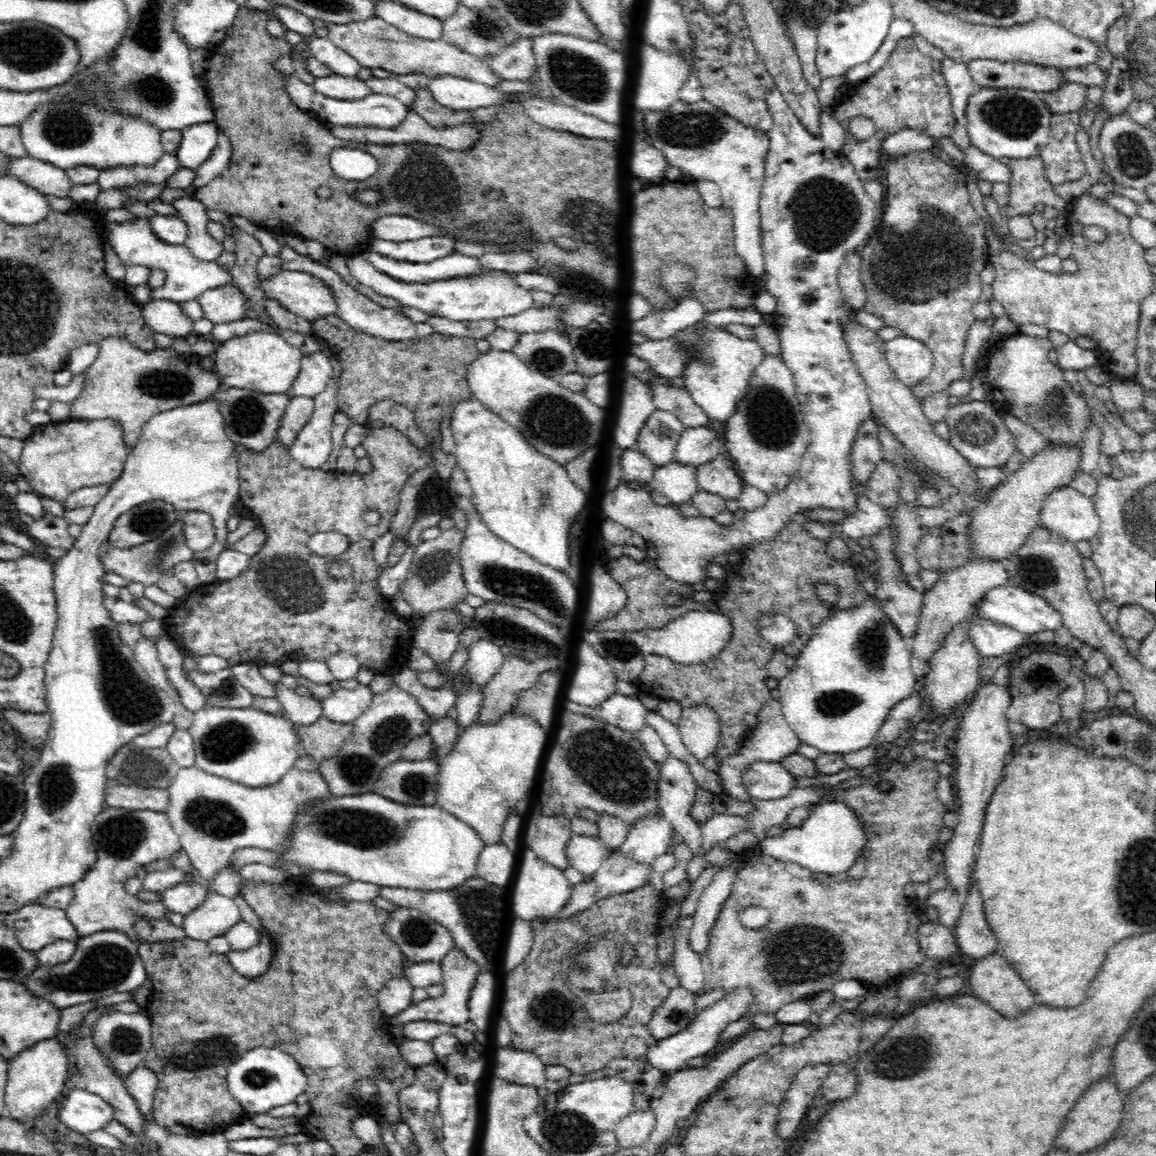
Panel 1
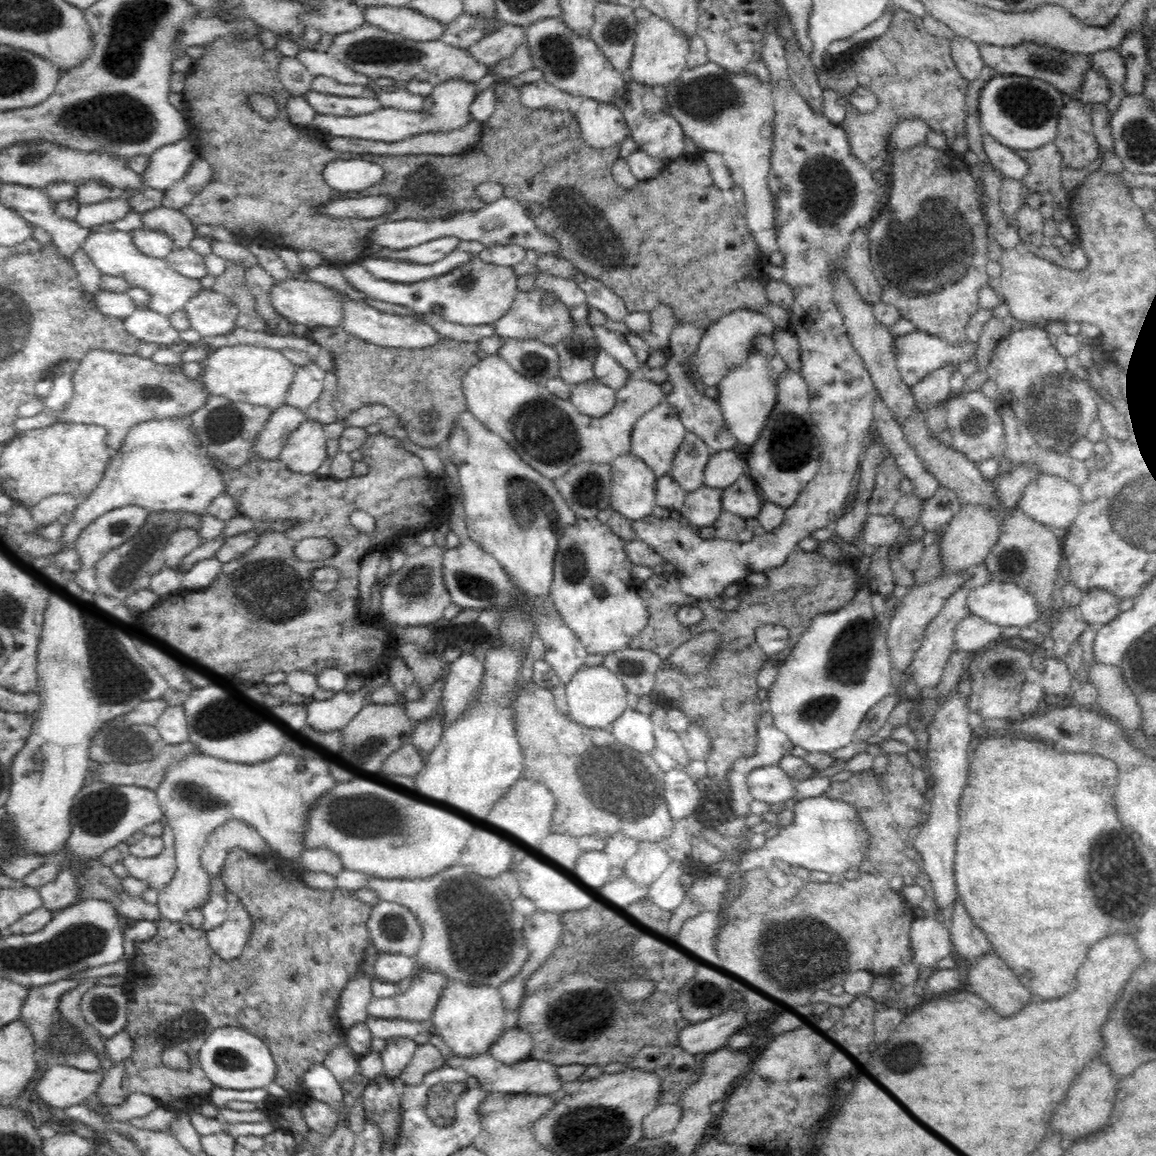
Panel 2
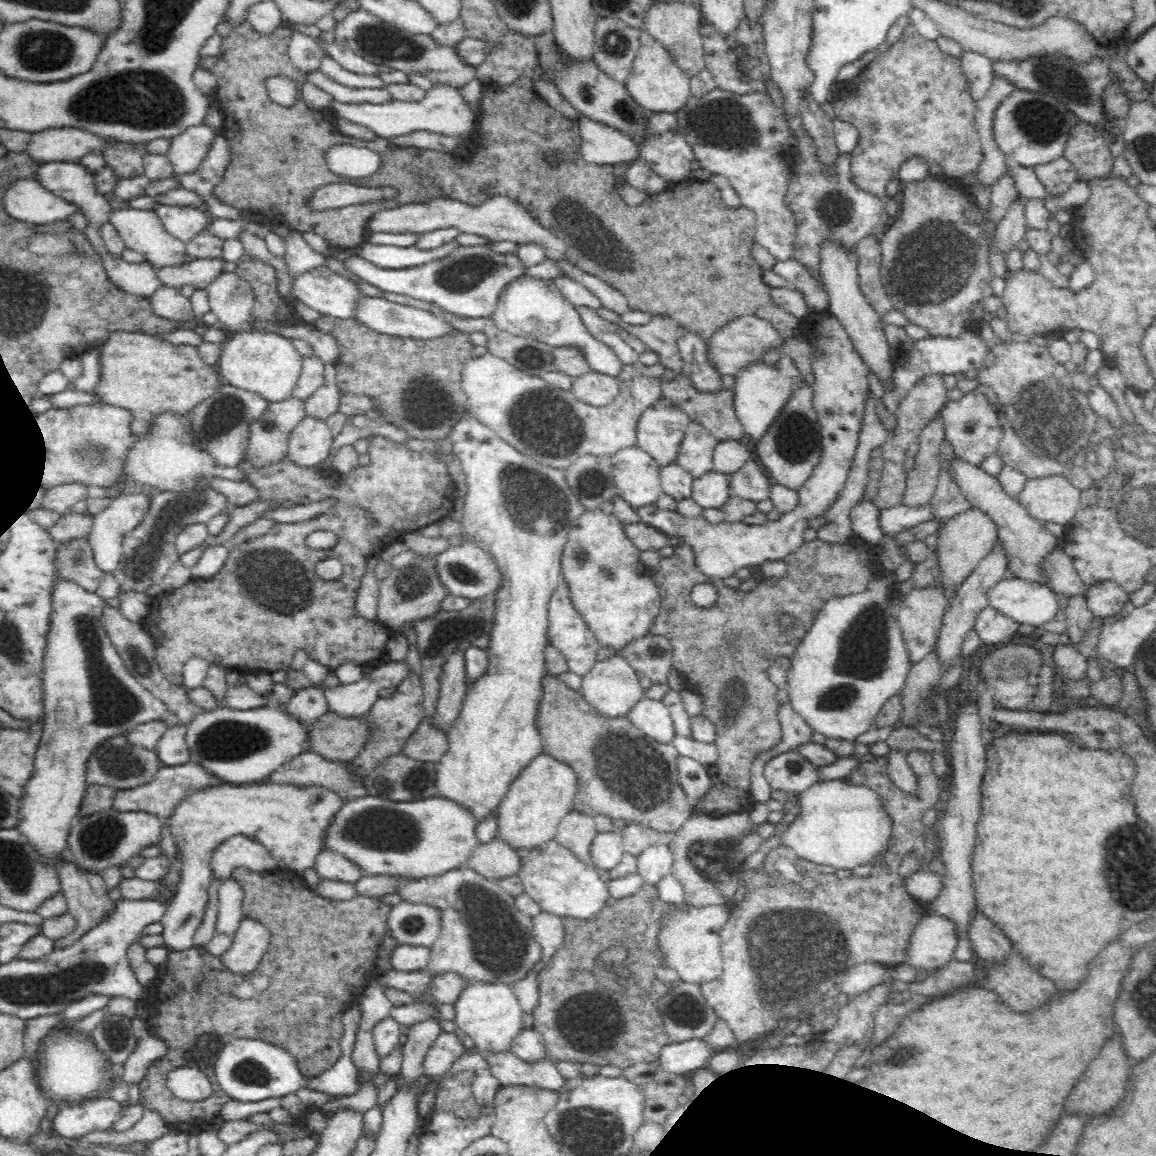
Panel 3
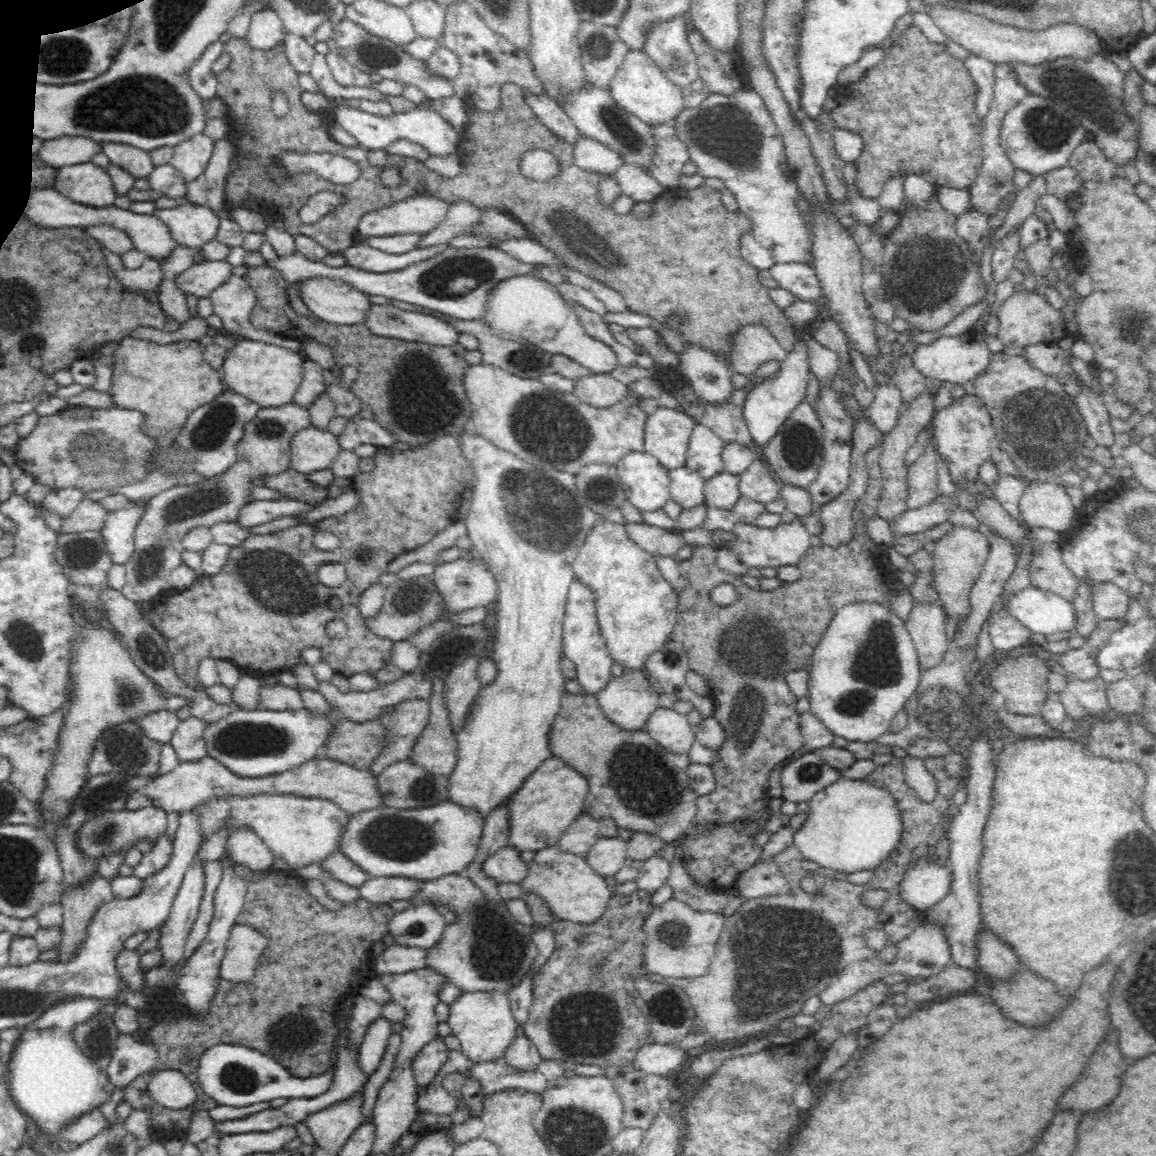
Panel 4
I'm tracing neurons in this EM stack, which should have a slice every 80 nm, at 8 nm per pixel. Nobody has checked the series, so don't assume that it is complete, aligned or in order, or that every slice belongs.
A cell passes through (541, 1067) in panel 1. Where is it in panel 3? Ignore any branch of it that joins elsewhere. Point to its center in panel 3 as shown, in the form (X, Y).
(507, 1068)

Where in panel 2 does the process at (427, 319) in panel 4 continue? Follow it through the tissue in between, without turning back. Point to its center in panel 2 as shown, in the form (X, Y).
(392, 331)

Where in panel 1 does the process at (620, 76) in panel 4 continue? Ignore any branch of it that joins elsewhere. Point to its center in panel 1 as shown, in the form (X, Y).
(651, 77)

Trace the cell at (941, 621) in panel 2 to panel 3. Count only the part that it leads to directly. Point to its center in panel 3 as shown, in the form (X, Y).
(971, 598)

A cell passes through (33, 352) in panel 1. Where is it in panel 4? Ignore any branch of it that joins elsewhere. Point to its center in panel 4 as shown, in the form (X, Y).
(77, 306)

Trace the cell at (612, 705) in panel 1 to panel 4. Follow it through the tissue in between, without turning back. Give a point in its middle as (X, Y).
(669, 728)

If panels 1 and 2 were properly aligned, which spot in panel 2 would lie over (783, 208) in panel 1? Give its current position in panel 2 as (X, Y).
(786, 183)

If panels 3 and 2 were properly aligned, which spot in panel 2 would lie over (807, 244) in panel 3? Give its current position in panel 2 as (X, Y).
(800, 229)

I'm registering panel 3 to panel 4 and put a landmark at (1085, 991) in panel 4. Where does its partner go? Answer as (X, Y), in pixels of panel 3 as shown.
(1088, 986)

